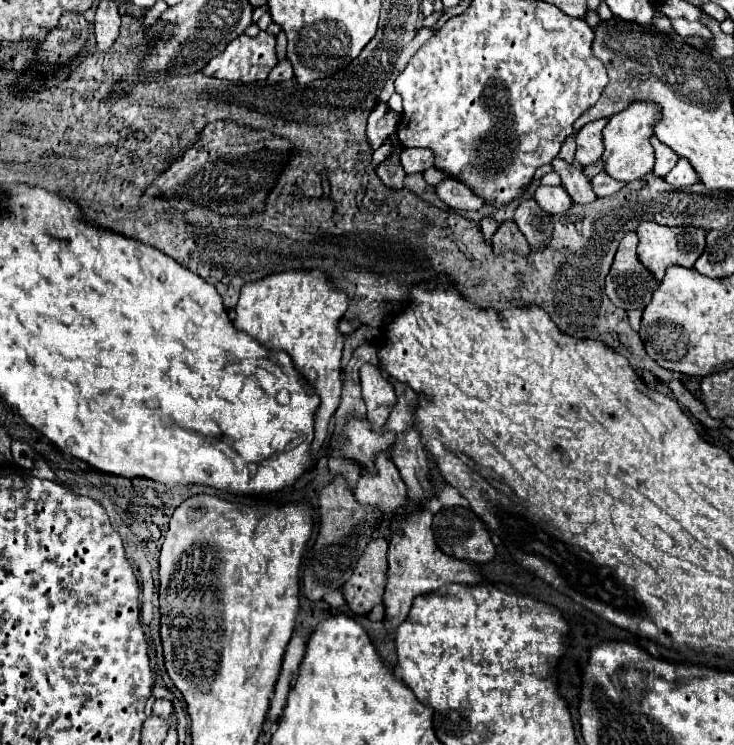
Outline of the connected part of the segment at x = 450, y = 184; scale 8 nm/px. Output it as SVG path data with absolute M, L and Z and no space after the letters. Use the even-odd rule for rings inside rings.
M457 178L443 180L437 186L437 194L453 210L481 210L485 206L485 200L473 194L473 190L467 184L459 182Z

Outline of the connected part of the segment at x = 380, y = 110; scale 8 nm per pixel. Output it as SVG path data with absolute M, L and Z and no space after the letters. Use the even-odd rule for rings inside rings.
M379 102L369 114L367 124L369 124L369 142L373 142L373 148L379 148L391 134L395 134L399 126L399 114L389 110L387 104Z

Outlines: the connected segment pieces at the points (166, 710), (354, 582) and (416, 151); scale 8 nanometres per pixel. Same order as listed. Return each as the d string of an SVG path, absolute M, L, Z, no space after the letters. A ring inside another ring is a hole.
M155 700L155 704L153 704L153 714L155 716L161 716L165 720L169 718L171 710L173 710L173 704L169 700Z
M375 538L365 548L353 578L343 586L345 600L355 614L367 614L383 600L387 570L387 540Z
M403 148L401 150L401 164L407 174L425 172L425 170L433 168L435 154L429 148Z

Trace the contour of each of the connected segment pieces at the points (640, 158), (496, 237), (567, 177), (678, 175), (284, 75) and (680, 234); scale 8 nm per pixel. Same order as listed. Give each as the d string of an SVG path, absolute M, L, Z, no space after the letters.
M633 102L627 110L611 116L609 124L603 130L603 146L605 152L601 156L605 164L605 172L617 182L633 182L643 178L653 170L655 156L649 144L653 136L653 118L659 118L659 108L651 102Z
M513 220L501 222L501 226L499 226L497 232L493 234L493 244L497 246L497 250L517 248L517 250L521 250L521 254L525 254L527 248L529 248L525 236L521 234L521 230L517 228L517 224L515 224Z
M559 156L551 160L551 166L561 176L561 184L569 192L569 196L573 198L573 202L577 202L577 204L589 204L589 202L593 202L597 198L595 192L591 190L589 180L583 176L583 172L579 168L575 168L573 164L567 164Z
M679 158L677 164L673 166L673 170L665 176L665 180L671 184L671 186L677 186L677 188L685 188L693 182L697 182L697 172L693 170L693 166L685 160L685 158Z
M285 58L285 60L281 60L273 70L271 70L271 74L269 74L269 80L273 80L273 82L281 82L281 80L291 80L293 78L293 66L291 66L291 62Z
M641 222L637 228L637 236L639 236L637 244L639 262L655 276L657 282L663 280L665 268L671 264L691 268L705 248L705 232L701 228L669 228L657 222Z

